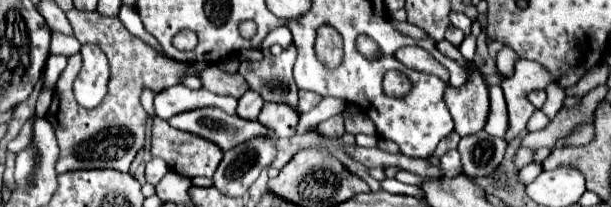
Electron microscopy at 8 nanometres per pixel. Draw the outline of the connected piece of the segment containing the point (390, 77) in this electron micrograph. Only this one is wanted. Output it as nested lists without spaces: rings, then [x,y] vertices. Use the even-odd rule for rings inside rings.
[[[400,71],[386,73],[386,77],[382,81],[382,86],[386,95],[390,97],[404,97],[410,91],[410,81]]]

